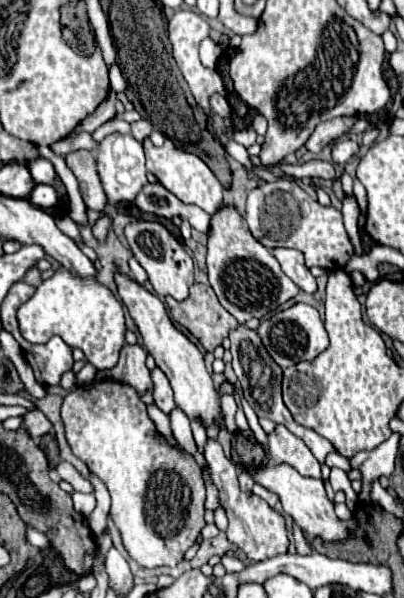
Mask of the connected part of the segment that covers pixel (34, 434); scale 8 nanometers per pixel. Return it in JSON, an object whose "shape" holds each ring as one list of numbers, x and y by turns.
{"shape":[[34,408,34,410,28,410,28,412,22,416,20,428,26,430,32,440,36,440,36,438,48,434,48,432,52,430,52,424,50,424,50,420,48,420,38,408]]}

